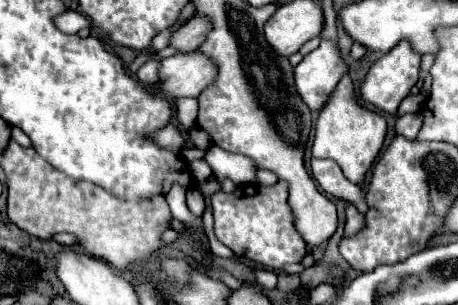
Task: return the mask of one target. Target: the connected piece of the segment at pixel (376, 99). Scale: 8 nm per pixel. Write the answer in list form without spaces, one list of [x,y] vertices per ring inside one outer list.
[[[402,41],[400,45],[396,45],[396,49],[388,51],[370,67],[364,83],[360,85],[360,97],[382,111],[396,115],[400,101],[410,93],[412,85],[418,81],[418,73],[420,73],[420,53],[414,53],[410,45]]]

